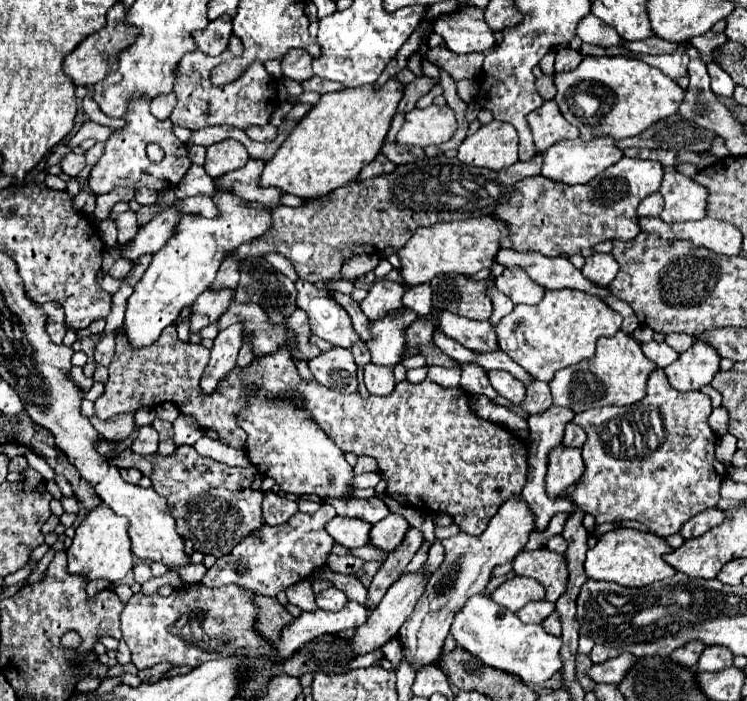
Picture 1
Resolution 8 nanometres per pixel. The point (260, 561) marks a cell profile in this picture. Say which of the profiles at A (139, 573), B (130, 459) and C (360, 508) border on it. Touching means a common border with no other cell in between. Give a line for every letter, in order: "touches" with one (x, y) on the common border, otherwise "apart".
A: apart
B: touches (240, 541)
C: touches (332, 506)

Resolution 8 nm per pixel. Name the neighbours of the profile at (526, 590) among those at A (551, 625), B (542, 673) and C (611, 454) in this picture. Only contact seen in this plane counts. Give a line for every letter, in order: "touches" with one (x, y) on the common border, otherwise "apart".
A: apart
B: touches (501, 604)
C: apart

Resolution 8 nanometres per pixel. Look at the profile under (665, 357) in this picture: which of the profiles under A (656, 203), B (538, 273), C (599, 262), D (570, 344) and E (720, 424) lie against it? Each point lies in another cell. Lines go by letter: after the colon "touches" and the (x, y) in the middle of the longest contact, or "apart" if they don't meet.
A: apart
B: apart
C: apart
D: apart
E: apart

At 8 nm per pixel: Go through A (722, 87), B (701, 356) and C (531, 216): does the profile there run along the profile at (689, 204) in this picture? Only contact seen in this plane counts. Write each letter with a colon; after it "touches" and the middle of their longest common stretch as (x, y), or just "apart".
A: apart
B: apart
C: touches (661, 182)

